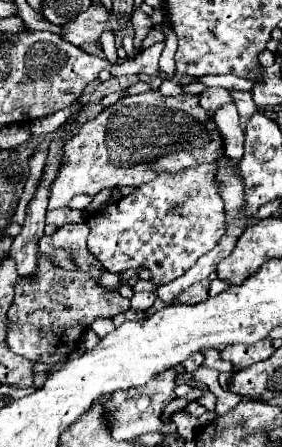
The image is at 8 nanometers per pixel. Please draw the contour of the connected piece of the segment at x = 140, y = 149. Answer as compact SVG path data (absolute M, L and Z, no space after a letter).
M159 90L127 96L105 108L97 118L85 122L83 128L67 140L57 176L47 188L47 210L67 208L77 194L95 196L105 188L141 186L161 172L173 174L203 160L215 162L215 158L221 156L221 132L215 120L199 106L197 96L163 96Z

